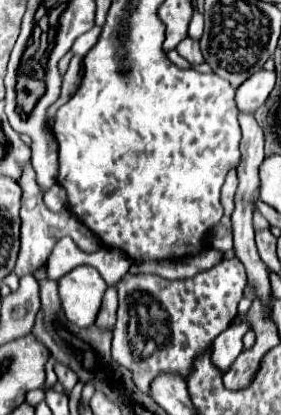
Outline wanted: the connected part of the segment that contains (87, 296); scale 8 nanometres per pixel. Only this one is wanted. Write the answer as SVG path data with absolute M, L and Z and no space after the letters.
M73 268L69 274L59 278L59 298L65 318L79 328L93 326L105 290L107 284L95 268Z

